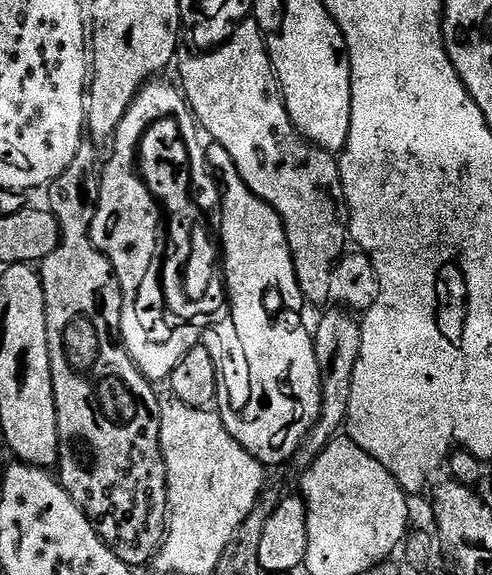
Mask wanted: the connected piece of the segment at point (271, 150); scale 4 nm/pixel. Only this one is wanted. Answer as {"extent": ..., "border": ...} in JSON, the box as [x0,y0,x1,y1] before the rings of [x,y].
{"extent":[178,19,350,305],"border":[[[255,19],[240,21],[231,29],[230,35],[223,43],[196,55],[200,56],[188,56],[184,61],[179,61],[181,64],[178,84],[197,125],[205,133],[208,131],[212,135],[211,139],[220,144],[226,154],[230,154],[242,182],[246,182],[249,190],[265,200],[280,215],[305,301],[309,305],[322,303],[324,299],[329,299],[332,270],[345,251],[344,243],[347,245],[350,240],[348,204],[344,201],[344,187],[337,157],[305,140],[292,124],[284,105],[284,95],[280,93],[280,84],[276,80],[276,71],[272,69],[268,57],[268,47]]]}

